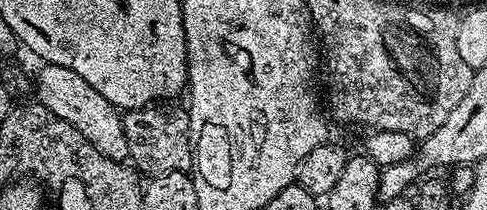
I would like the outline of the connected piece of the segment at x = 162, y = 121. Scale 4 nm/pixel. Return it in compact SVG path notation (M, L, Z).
M147 106L129 109L122 117L124 138L128 142L128 160L147 177L173 172L189 173L194 167L194 146L190 138L190 113L185 107Z

